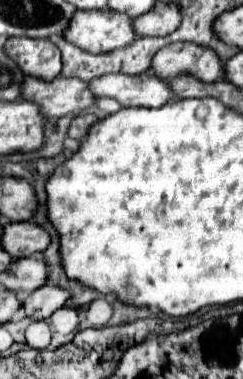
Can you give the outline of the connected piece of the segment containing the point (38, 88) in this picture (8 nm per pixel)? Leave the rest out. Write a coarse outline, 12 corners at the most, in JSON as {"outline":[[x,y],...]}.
{"outline":[[25,77],[23,97],[45,119],[87,109],[95,97],[85,81]]}

